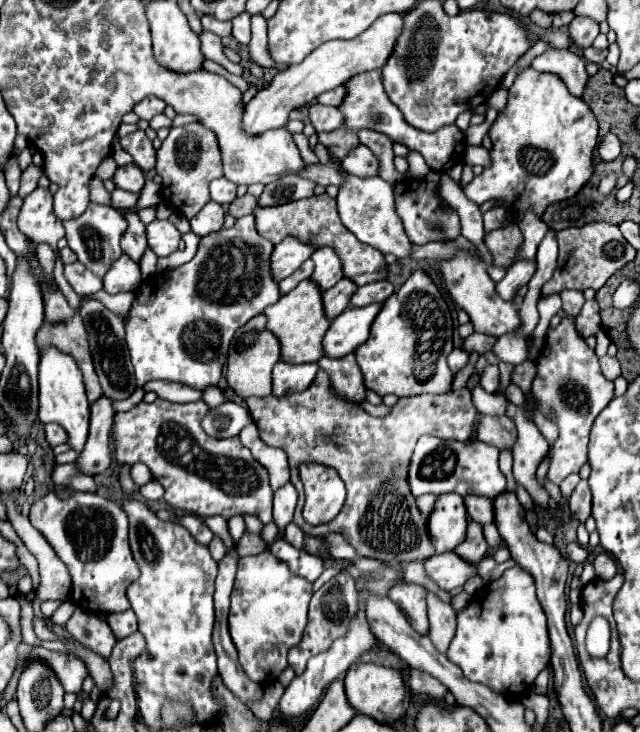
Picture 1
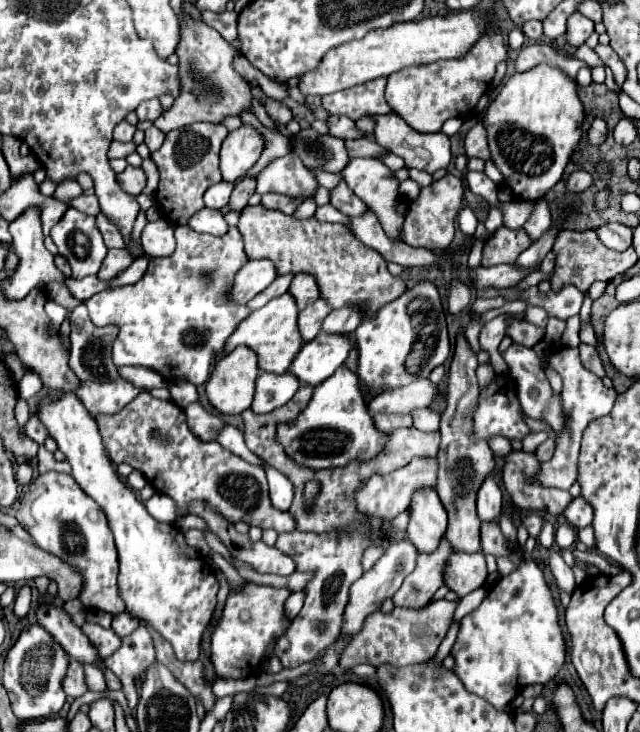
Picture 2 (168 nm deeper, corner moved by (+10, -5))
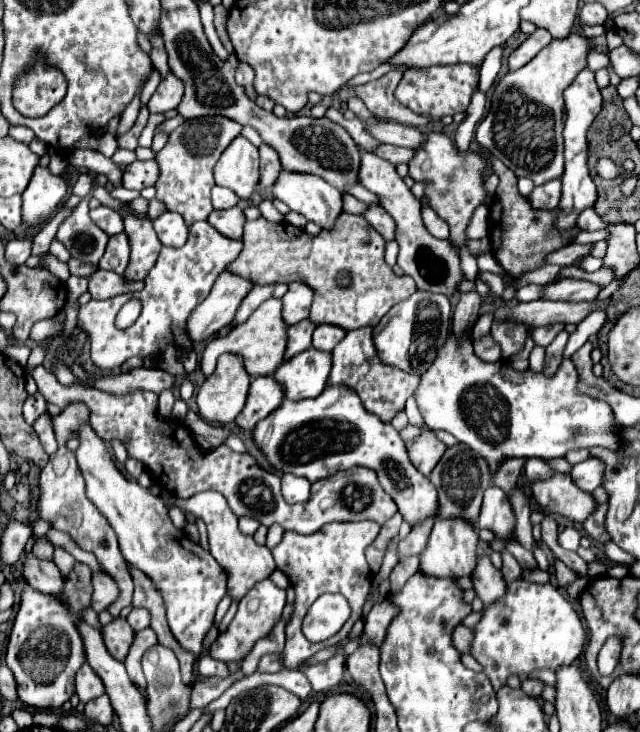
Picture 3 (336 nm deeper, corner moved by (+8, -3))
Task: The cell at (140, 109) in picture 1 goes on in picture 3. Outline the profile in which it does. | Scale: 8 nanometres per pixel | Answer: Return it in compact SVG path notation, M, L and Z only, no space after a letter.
M172 73L160 81L156 93L148 101L150 113L166 113L170 109L176 109L180 103L180 97L184 93L184 85L180 85L180 79L176 79Z

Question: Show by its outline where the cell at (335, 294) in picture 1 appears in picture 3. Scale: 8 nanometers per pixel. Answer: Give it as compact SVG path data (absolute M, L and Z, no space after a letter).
M306 319L306 321L300 321L296 325L290 325L288 327L288 349L286 349L286 359L296 355L296 353L302 353L306 351L308 347L312 347L312 333L314 333L316 325Z

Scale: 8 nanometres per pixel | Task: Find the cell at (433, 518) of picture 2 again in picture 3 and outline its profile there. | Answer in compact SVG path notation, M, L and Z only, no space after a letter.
M328 385L320 397L308 401L286 399L282 407L254 427L254 441L266 453L272 467L280 473L306 477L310 483L352 467L374 469L380 477L380 485L396 501L398 511L412 527L440 515L436 487L408 461L398 431L368 413L350 387Z

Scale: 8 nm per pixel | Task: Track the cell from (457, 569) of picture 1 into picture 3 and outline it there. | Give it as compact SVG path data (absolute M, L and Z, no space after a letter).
M486 555L476 559L476 567L472 571L472 583L476 595L482 599L484 605L496 601L506 591L506 583L502 579L500 569L496 569Z

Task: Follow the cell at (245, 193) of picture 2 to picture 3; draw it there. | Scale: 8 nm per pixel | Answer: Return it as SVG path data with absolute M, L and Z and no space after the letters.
M262 143L260 145L260 181L256 185L256 193L262 193L268 187L272 187L272 183L276 181L276 173L280 173L278 153L270 149L266 143Z

